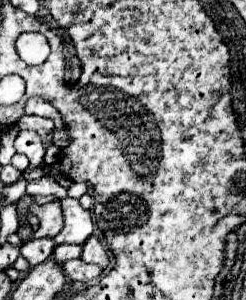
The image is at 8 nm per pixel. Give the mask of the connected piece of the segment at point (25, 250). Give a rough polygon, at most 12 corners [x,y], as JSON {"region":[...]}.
{"region":[[51,239],[23,243],[21,257],[29,267],[49,259],[55,243]]}

